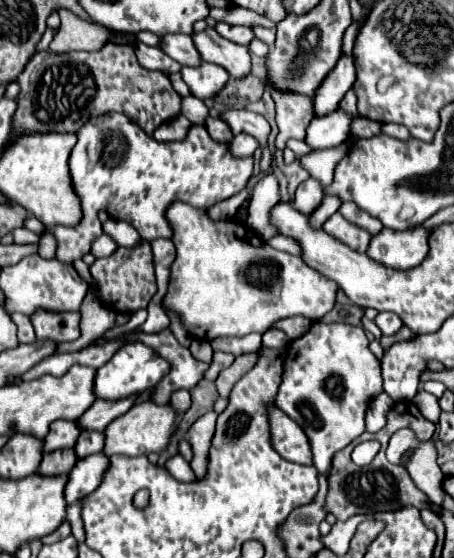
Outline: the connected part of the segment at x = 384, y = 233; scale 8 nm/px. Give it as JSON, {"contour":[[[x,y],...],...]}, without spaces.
{"contour":[[[416,227],[404,233],[382,229],[376,237],[370,239],[366,253],[384,267],[408,271],[418,267],[428,255],[428,235],[430,231],[424,227]]]}

